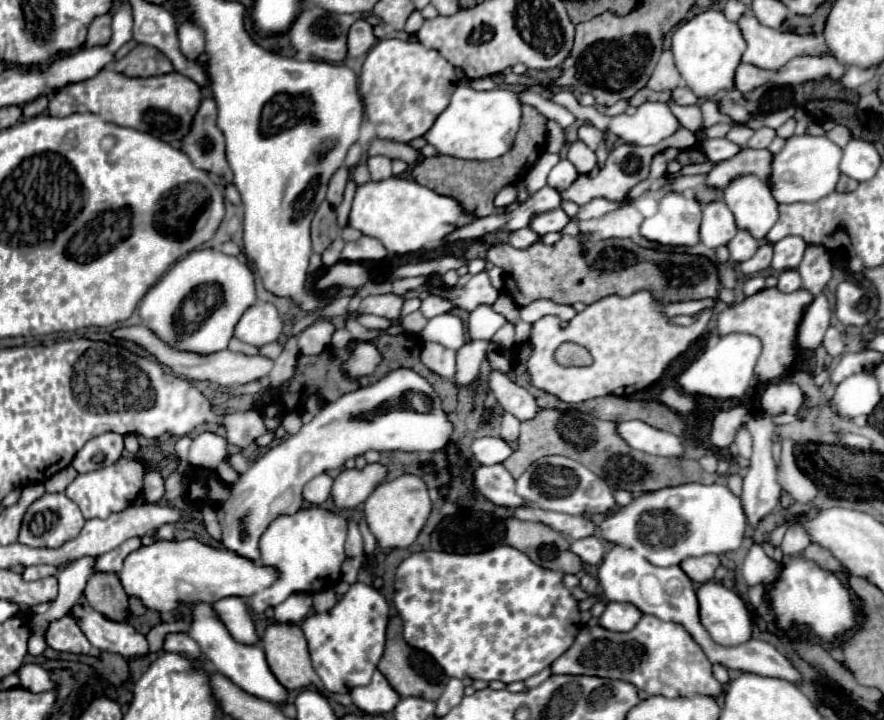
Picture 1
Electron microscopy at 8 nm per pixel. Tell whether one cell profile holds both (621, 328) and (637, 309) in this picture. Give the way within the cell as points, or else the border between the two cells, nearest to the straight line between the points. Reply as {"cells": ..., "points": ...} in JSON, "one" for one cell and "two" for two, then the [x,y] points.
{"cells":"one","points":[[632,321]]}

